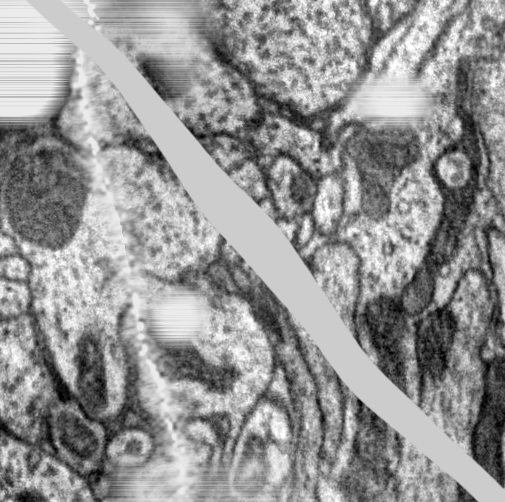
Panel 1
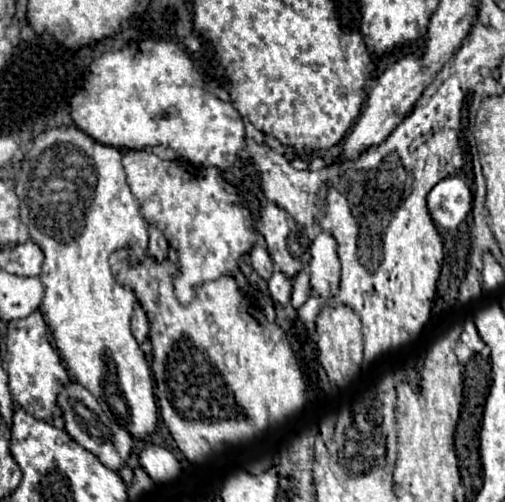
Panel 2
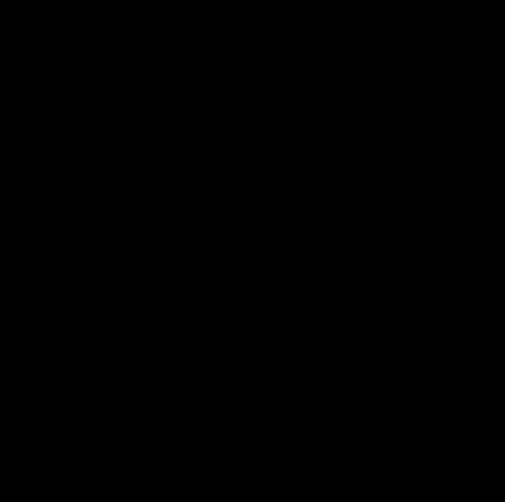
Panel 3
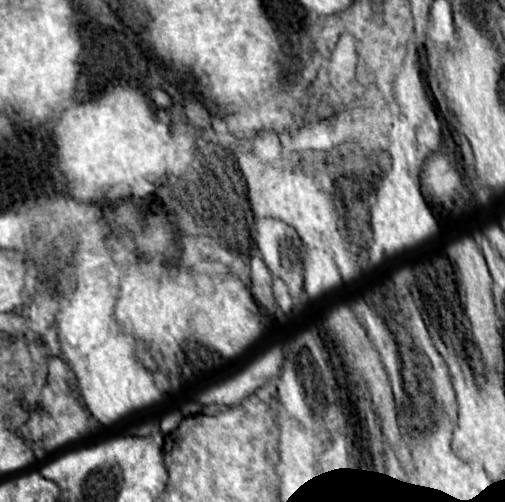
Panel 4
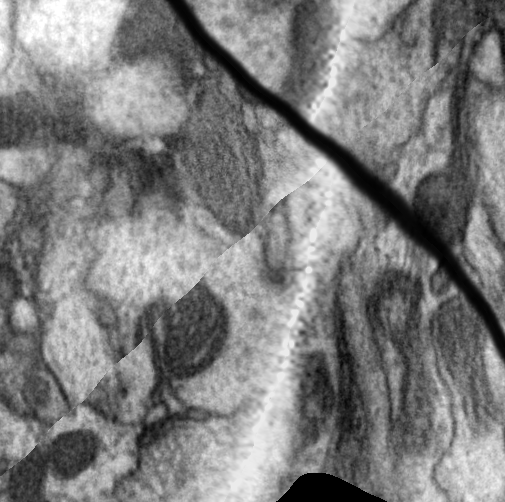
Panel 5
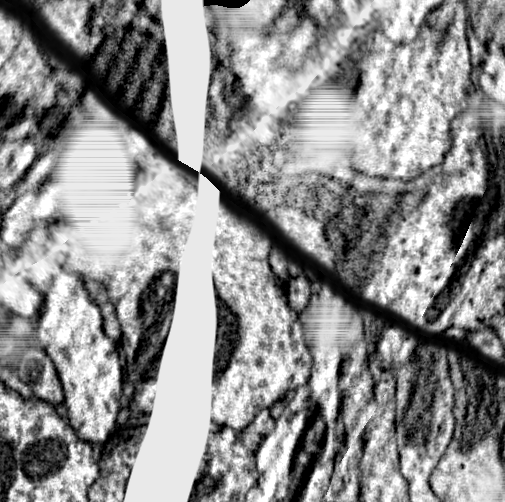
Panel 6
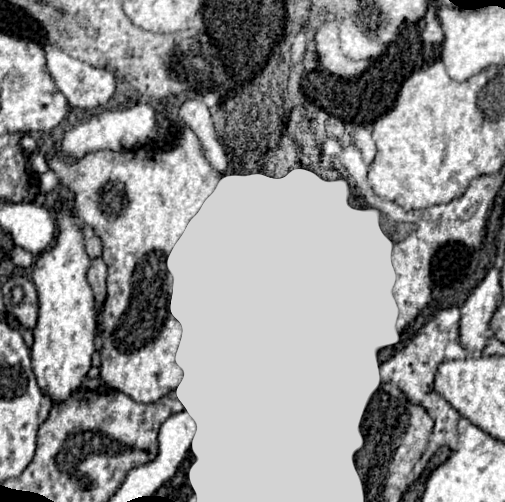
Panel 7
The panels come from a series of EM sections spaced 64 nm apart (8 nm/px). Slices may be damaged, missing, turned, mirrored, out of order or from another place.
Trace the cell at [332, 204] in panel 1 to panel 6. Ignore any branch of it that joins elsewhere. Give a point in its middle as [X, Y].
[294, 469]

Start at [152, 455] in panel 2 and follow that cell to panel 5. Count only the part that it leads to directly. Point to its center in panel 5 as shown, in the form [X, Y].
[158, 413]

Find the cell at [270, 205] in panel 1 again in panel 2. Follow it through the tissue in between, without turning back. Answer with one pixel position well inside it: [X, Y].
[260, 260]

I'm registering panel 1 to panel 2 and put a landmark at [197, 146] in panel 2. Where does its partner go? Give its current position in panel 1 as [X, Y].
[201, 114]

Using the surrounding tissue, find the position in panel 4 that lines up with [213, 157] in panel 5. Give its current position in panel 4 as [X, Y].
[198, 186]

